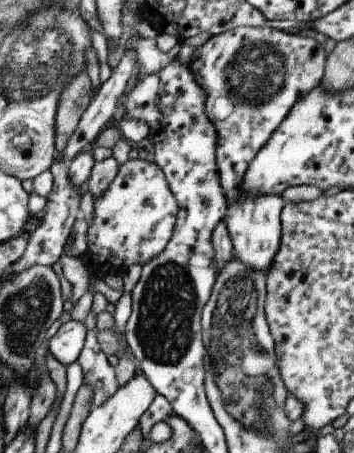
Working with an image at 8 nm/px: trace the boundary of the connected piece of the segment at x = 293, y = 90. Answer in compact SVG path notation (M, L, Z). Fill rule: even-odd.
M242 26L212 37L194 51L190 60L199 86L208 92L206 111L219 131L217 160L221 171L221 182L225 193L232 193L244 181L249 165L257 153L273 137L275 131L285 121L293 107L304 94L322 83L329 54L324 45L312 37L277 31L270 27Z

